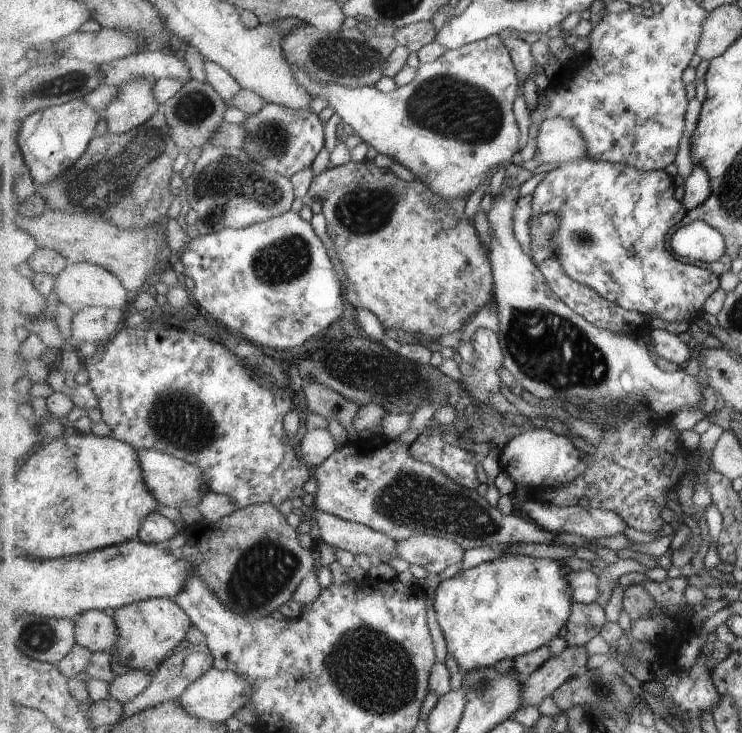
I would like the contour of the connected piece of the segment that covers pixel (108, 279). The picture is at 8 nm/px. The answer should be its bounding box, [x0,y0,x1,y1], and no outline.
[55,262,134,312]

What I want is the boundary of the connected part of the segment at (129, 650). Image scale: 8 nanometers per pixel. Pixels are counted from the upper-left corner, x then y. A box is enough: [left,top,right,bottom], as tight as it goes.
[112,598,193,672]

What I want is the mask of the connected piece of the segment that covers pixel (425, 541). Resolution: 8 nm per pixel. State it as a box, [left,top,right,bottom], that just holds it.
[396,535,465,576]

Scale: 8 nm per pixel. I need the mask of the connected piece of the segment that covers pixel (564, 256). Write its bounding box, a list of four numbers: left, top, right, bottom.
[530,158,721,324]

